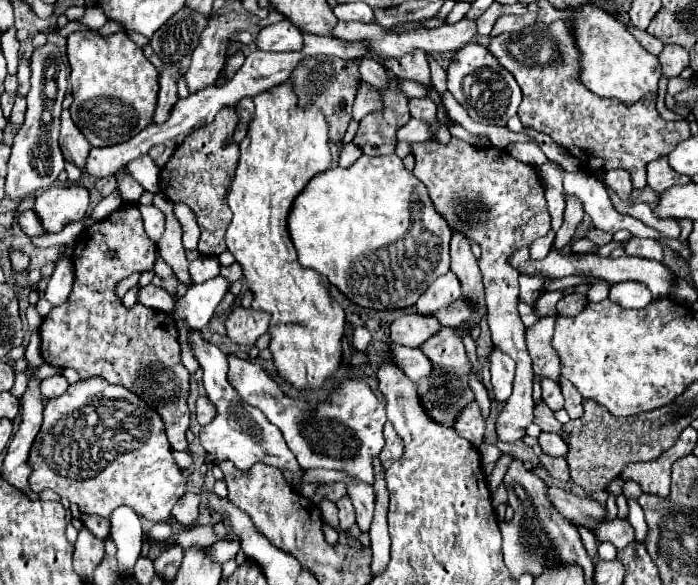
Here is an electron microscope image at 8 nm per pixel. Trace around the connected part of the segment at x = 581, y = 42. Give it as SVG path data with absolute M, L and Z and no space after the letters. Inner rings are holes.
M538 1L538 21L552 23L556 19L572 19L576 33L576 45L582 53L582 81L596 95L604 99L618 99L620 103L638 103L644 95L658 95L658 83L662 77L662 65L656 55L648 53L628 31L604 9L588 3L580 9L556 11L548 1Z

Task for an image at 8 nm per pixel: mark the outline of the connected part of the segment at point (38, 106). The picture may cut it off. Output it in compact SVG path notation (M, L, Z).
M46 43L34 49L30 57L30 69L32 69L32 89L26 97L28 101L26 121L14 137L12 155L8 161L8 175L6 175L6 195L12 201L22 201L28 193L52 187L52 183L58 179L60 171L64 169L64 157L58 147L58 131L60 131L62 99L68 87L68 63L62 59L54 43Z

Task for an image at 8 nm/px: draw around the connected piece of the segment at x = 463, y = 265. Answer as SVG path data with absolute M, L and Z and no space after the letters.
M452 231L452 241L450 241L450 257L452 257L452 265L450 269L460 277L462 283L462 295L464 297L472 297L472 301L476 301L476 317L472 317L472 321L468 321L468 325L476 325L480 323L486 305L484 305L484 285L482 285L482 277L480 277L480 267L478 267L478 259L472 255L470 249L470 239L462 233L462 231Z

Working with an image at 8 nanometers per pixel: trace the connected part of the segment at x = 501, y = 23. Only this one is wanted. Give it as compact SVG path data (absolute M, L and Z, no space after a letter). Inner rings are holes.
M502 15L498 21L496 21L496 25L494 25L494 29L492 29L492 37L496 37L496 35L500 35L500 33L504 33L504 31L510 31L510 33L514 33L514 31L520 31L522 27L526 27L526 25L522 25L522 17L518 17L518 15Z

